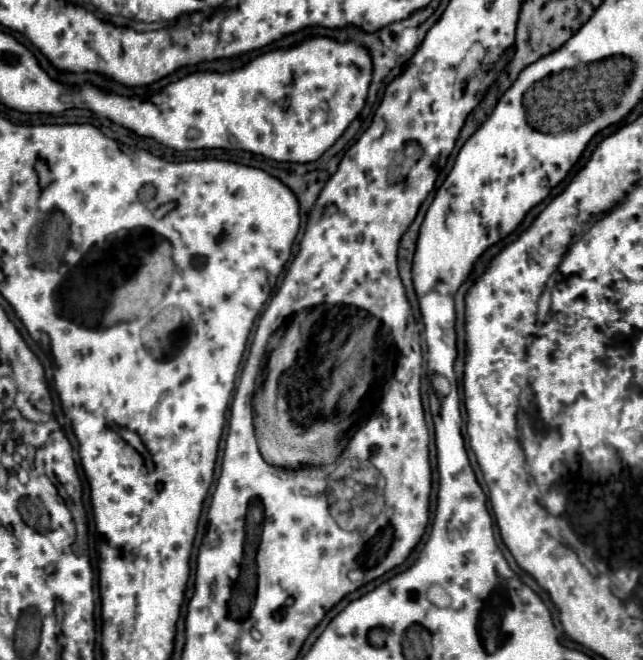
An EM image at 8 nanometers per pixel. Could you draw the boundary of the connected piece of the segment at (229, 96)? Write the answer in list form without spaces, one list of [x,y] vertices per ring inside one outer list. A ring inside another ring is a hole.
[[[313,36],[301,40],[291,48],[263,52],[247,66],[237,70],[187,74],[185,78],[167,84],[151,96],[119,96],[103,92],[87,82],[83,86],[83,100],[95,114],[105,116],[111,122],[125,126],[139,136],[153,138],[159,144],[175,150],[247,150],[277,162],[313,162],[337,142],[337,138],[347,130],[347,126],[365,106],[371,72],[373,60],[365,46],[359,46],[355,42],[339,42],[327,36]]]

